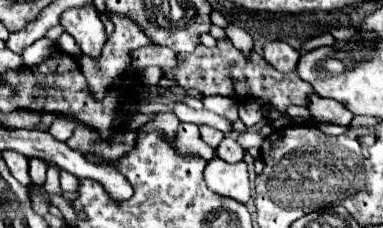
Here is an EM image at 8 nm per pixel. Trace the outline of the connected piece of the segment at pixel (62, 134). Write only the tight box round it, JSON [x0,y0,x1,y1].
[47,117,77,141]

